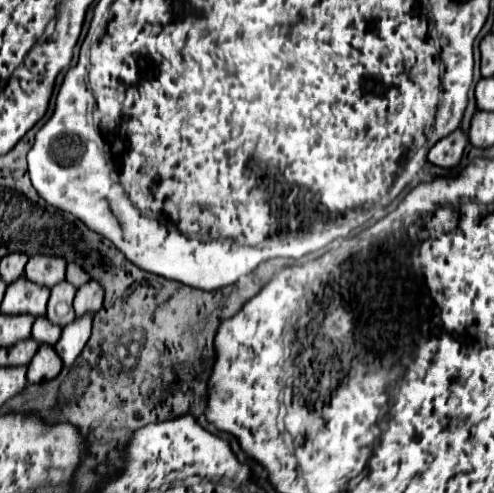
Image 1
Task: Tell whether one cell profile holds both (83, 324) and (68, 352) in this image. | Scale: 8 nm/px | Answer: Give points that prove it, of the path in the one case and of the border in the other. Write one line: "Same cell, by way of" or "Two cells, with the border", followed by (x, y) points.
Same cell, by way of (73, 339)

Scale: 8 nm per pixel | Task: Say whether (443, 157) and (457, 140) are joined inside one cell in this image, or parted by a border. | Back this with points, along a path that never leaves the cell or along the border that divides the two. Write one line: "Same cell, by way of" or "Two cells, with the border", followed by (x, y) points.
Same cell, by way of (440, 161), (451, 161)

